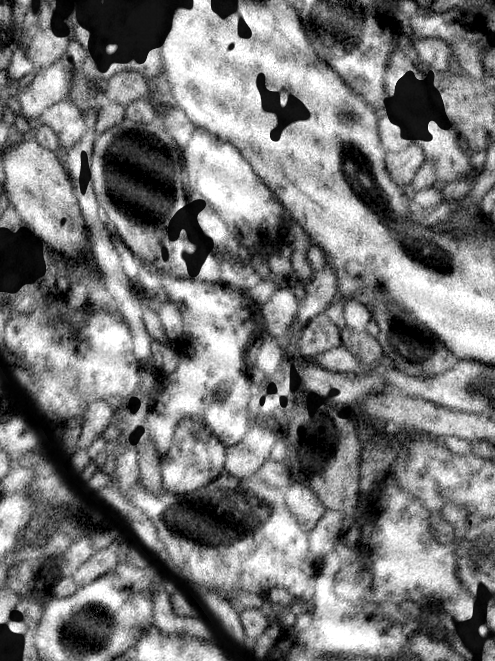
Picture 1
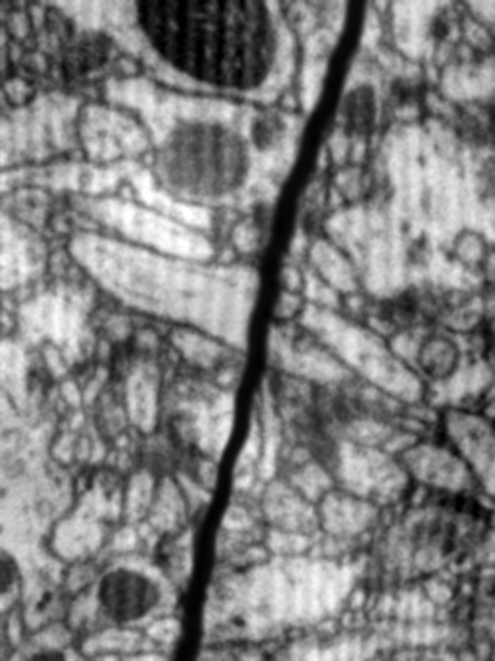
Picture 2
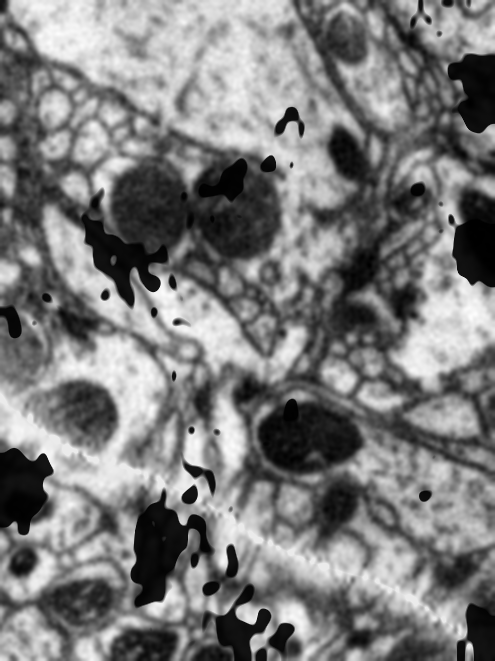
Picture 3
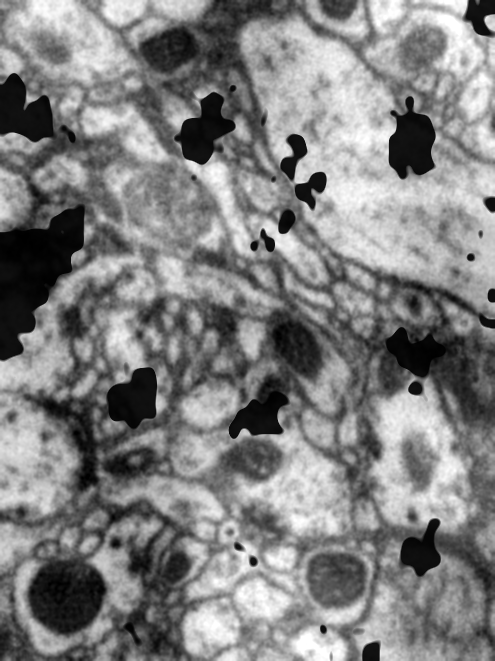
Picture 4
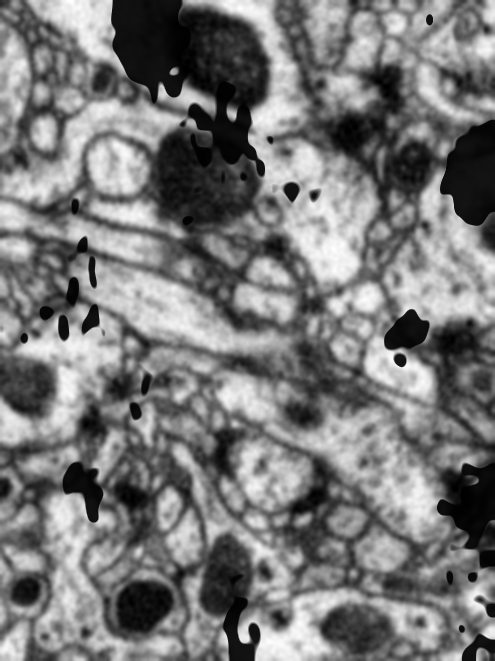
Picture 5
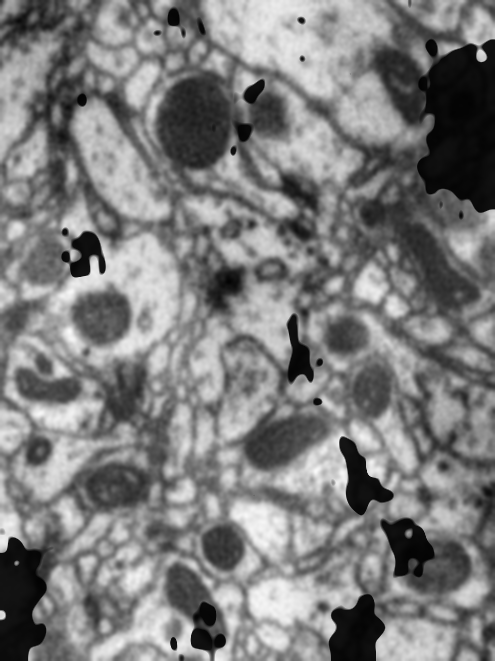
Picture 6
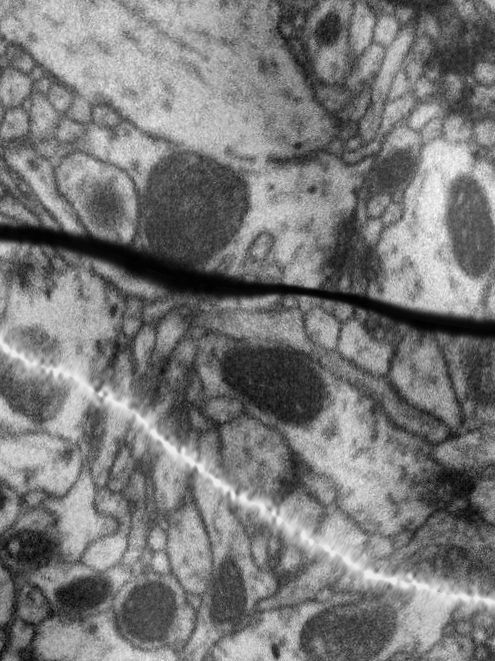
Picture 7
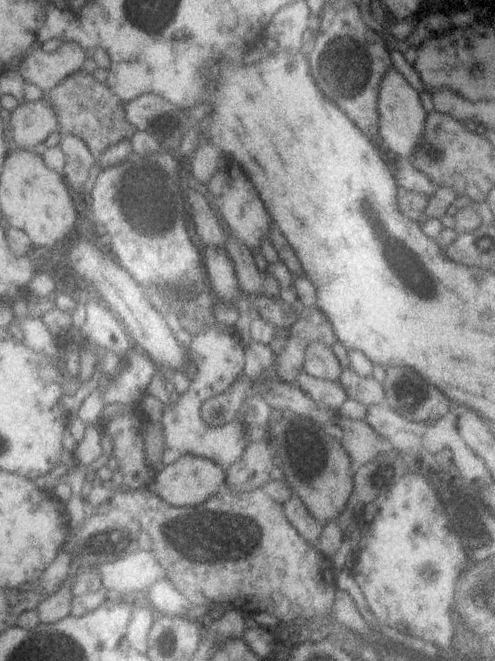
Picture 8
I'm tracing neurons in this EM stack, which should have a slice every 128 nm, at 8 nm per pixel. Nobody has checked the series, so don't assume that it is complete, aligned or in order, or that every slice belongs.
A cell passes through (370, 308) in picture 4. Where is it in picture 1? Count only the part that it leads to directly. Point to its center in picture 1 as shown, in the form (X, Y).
(365, 349)

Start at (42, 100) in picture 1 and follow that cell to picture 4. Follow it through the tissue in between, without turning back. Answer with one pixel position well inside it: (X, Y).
(1, 62)

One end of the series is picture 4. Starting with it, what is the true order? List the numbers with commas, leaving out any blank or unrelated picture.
4, 8, 1, 6, 3, 7, 5, 2

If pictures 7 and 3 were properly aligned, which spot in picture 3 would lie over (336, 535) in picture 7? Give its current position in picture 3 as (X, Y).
(400, 560)

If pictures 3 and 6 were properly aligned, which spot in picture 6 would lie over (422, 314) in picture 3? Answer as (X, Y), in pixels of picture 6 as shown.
(450, 234)

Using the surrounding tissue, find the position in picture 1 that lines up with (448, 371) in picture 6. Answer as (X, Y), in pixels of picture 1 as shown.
(403, 431)

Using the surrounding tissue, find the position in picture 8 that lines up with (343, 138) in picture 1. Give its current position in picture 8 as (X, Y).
(345, 175)

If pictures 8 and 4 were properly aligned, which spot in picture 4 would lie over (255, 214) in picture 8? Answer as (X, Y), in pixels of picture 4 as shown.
(244, 136)

